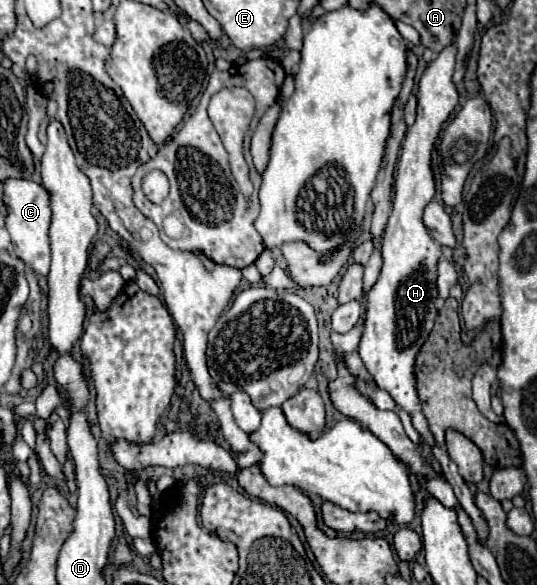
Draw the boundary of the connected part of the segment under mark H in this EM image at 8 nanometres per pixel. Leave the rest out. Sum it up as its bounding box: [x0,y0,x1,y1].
[359,46,489,544]

